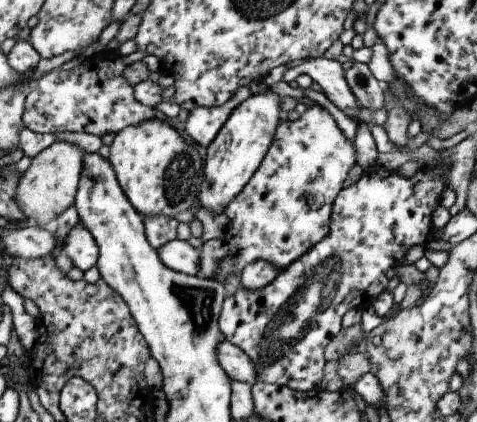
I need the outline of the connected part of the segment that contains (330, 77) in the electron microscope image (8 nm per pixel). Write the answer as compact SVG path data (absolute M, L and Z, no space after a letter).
M322 57L306 59L302 64L286 69L282 81L289 83L300 75L308 75L314 87L336 108L357 121L355 113L358 108L355 106L355 97L350 93L341 66L335 60L326 60Z

